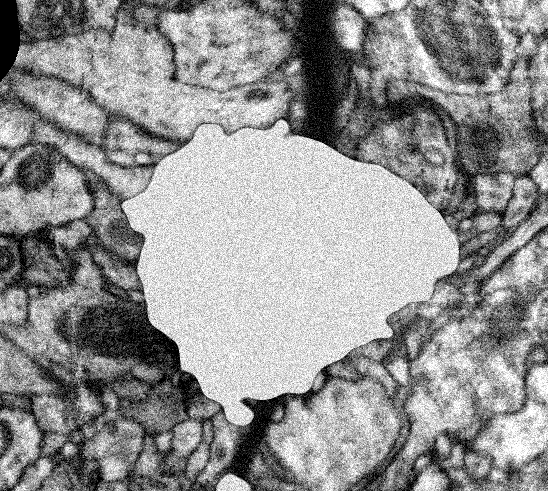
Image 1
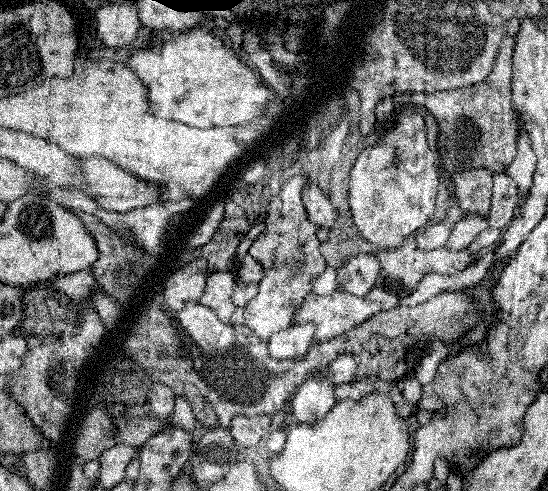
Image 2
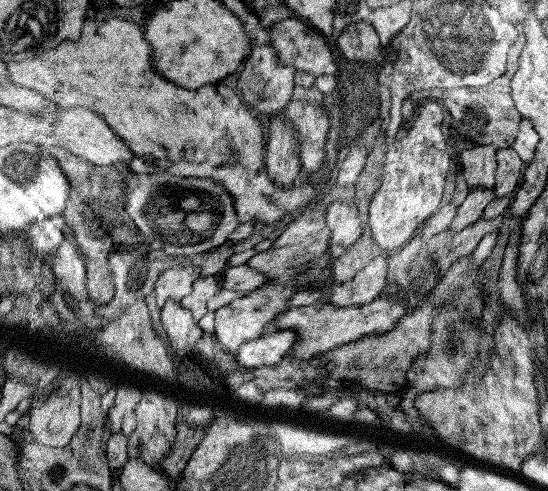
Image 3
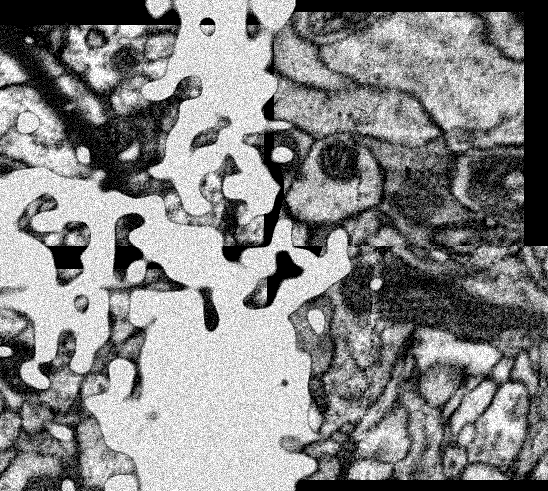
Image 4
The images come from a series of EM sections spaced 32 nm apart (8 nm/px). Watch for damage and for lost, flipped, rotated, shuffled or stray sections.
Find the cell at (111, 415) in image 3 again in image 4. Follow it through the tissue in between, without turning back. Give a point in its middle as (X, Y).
(474, 403)

